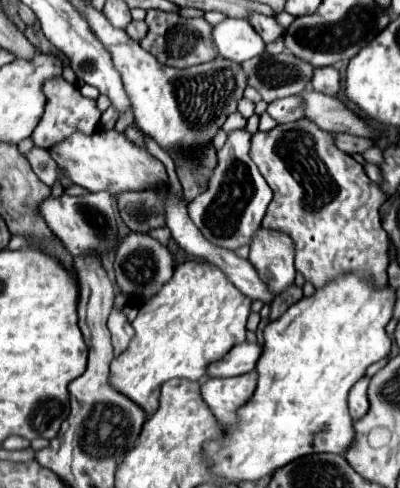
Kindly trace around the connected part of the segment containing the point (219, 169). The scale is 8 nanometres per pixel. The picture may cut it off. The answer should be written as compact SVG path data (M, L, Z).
M236 130L228 134L228 142L216 154L218 164L210 174L208 190L188 204L188 214L192 216L204 238L226 250L238 250L254 240L266 206L272 200L272 190L268 190L268 184L250 160L248 148L250 134L246 130Z

